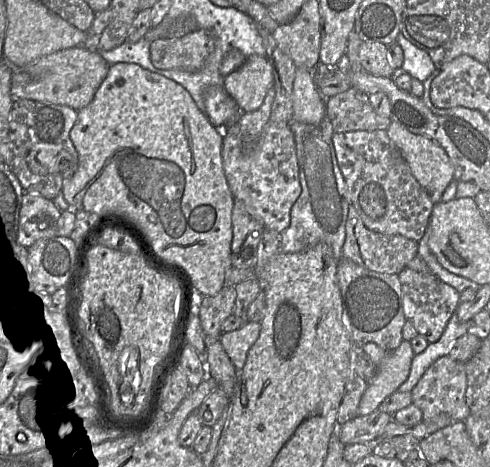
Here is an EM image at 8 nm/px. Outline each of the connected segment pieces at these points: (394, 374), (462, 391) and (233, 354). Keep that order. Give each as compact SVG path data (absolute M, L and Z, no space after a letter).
M406 340L390 353L374 343L366 344L365 351L378 368L360 401L358 416L367 416L377 411L388 396L397 392L408 378L415 356L410 341Z
M448 355L437 359L423 374L412 389L412 404L422 411L422 421L432 421L441 414L449 415L454 422L465 421L470 415L466 403L467 375L465 363L453 360Z
M248 322L238 330L221 334L220 341L237 372L242 371L248 352L258 339L260 330L260 323Z

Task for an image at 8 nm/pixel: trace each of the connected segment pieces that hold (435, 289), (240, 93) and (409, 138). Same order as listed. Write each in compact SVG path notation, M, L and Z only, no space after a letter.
M405 267L398 273L402 290L402 307L406 321L410 321L419 335L429 343L440 339L456 308L461 303L460 292L445 284L432 273L421 273Z
M248 56L241 67L223 78L222 85L241 112L261 106L273 84L272 65L267 56Z
M395 122L386 132L430 199L434 203L442 201L444 190L454 180L454 168L445 150L433 139L414 134Z

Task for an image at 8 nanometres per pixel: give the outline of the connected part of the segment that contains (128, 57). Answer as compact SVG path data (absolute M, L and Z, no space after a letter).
M141 38L136 43L124 42L109 51L99 52L110 65L116 63L135 63L141 67L157 73L156 68L150 60L150 42Z

